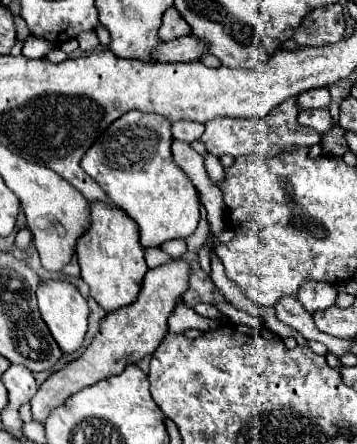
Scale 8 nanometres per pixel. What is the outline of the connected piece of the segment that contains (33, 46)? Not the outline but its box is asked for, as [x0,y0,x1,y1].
[22,37,56,59]

